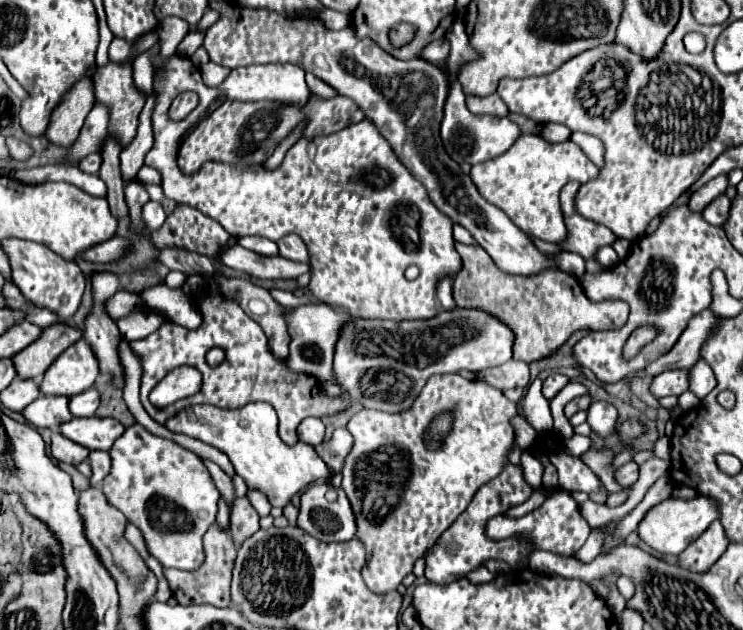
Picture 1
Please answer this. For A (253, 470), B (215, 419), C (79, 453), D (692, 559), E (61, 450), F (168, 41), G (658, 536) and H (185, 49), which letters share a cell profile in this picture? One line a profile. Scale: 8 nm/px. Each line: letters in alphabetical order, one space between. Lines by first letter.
A B
C E
D
F
G
H

